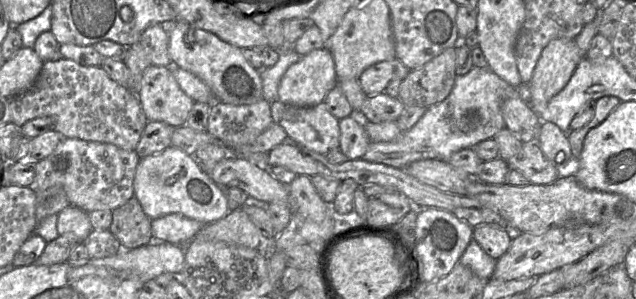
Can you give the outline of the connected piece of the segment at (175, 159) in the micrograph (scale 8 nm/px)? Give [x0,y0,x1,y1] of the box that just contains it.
[133,146,229,225]

